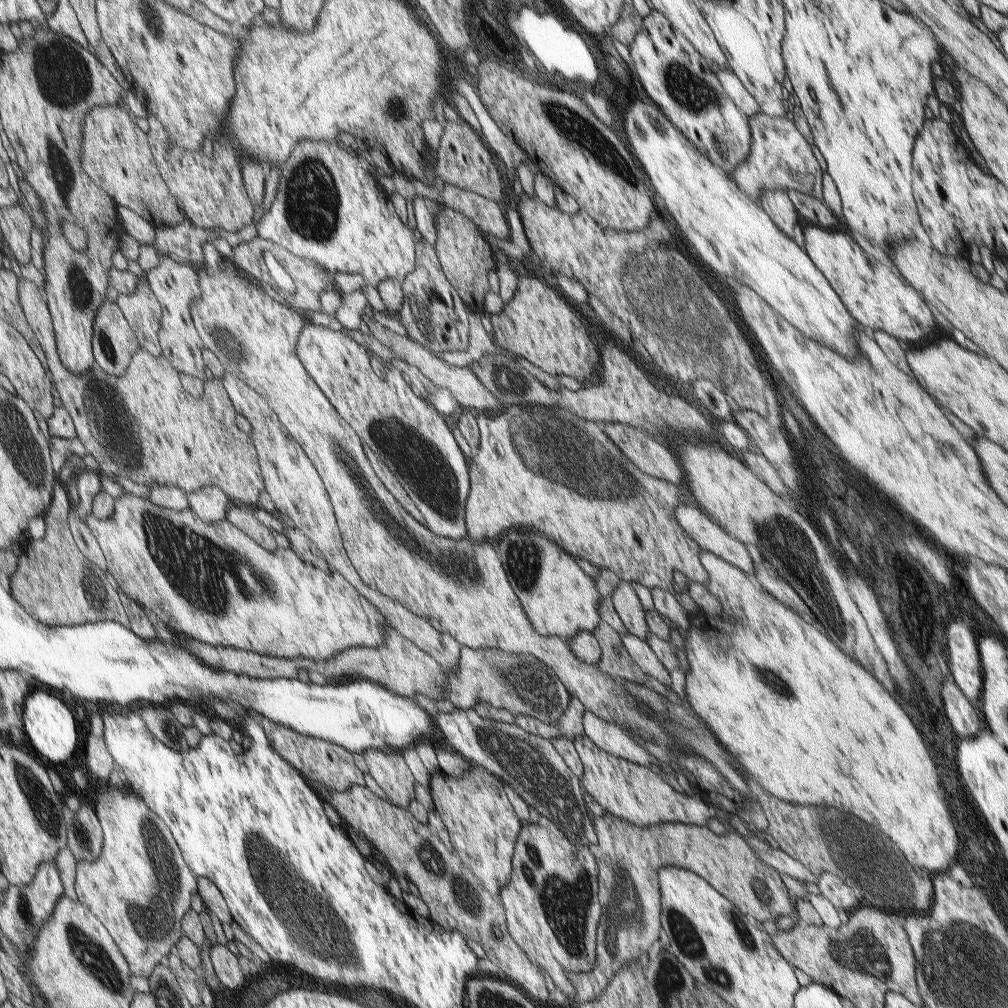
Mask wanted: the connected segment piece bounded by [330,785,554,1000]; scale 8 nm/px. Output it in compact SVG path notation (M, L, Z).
M367 786L350 788L350 792L330 790L331 805L347 824L366 838L387 858L390 870L399 881L402 891L408 892L407 882L415 884L421 898L430 911L430 919L442 929L452 929L465 933L482 946L489 960L486 968L498 972L498 976L508 976L535 1000L550 1000L550 976L526 956L510 936L508 910L499 897L492 897L484 890L481 882L464 866L458 858L450 840L448 830L436 810L428 811L428 823L416 820L411 811L400 808L376 796Z

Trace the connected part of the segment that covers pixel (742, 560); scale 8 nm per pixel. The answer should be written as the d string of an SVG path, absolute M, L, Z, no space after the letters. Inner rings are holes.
M682 502L674 508L674 518L697 541L702 552L704 550L712 552L753 576L755 563L753 552L748 552L748 548L742 544L742 541L730 536L700 508L694 508Z

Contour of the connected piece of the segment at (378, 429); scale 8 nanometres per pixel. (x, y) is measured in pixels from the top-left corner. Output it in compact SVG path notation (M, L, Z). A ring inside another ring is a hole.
M309 322L301 334L300 355L312 378L346 418L362 444L366 444L402 484L416 504L416 512L426 518L425 526L438 536L464 540L467 525L464 524L464 502L468 502L471 491L471 470L444 418L410 390L400 370L390 361L385 366L386 380L378 378L370 370L366 350L343 331Z

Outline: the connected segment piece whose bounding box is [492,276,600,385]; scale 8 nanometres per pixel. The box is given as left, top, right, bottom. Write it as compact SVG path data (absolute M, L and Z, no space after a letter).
M521 277L514 300L503 306L498 316L492 316L495 344L514 356L522 356L536 368L552 376L570 376L579 383L589 384L600 371L600 352L588 336L582 320L570 308L570 304L558 296L552 286L546 286L538 278Z

